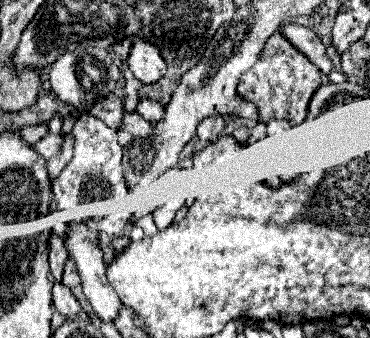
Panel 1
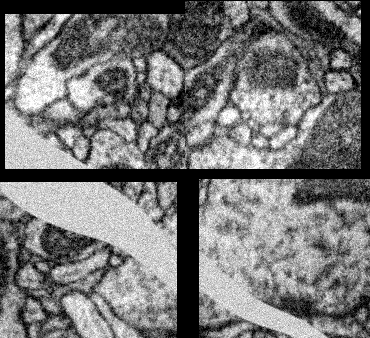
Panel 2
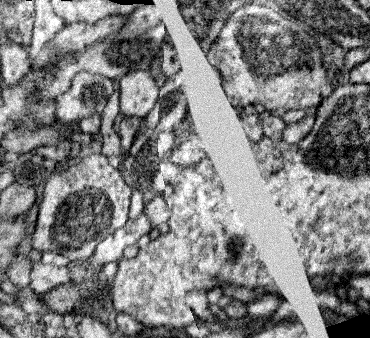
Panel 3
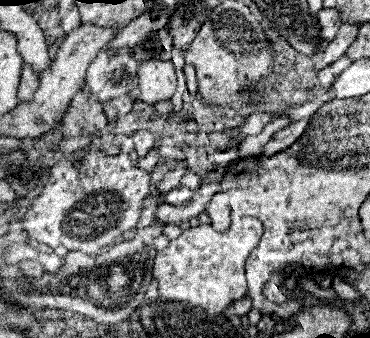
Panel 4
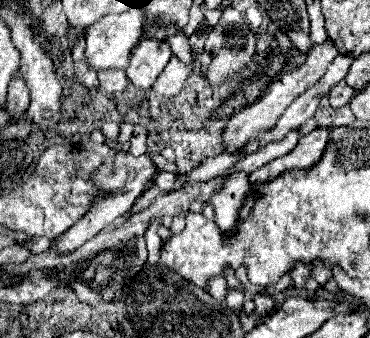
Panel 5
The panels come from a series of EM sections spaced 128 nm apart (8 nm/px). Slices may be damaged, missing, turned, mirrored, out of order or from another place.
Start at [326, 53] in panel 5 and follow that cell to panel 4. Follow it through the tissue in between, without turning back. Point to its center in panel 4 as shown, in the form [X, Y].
[330, 20]

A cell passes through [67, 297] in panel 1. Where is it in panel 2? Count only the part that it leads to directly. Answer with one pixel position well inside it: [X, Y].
[34, 312]

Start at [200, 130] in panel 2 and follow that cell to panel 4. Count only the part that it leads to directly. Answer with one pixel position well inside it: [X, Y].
[174, 177]

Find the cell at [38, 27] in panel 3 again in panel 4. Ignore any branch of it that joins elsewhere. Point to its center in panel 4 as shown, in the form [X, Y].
[71, 19]

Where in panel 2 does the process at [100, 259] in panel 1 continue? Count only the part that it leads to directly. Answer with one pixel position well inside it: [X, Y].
[90, 325]

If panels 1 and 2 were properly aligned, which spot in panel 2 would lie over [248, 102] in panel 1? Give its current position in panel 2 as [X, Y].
[250, 109]

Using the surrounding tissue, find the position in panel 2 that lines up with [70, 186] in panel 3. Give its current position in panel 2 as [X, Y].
[93, 160]

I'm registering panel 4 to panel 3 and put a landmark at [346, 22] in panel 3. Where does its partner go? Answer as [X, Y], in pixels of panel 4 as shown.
[317, 33]

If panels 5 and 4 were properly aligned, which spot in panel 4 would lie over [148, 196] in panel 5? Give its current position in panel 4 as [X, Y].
[156, 210]

